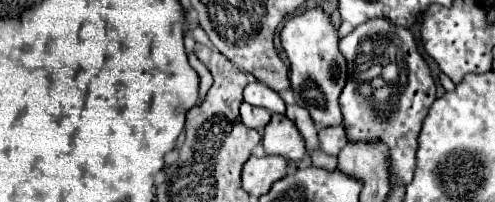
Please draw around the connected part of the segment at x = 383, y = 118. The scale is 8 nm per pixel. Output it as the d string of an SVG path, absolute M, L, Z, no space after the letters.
M372 19L358 25L352 33L340 39L340 51L348 61L348 81L340 95L340 107L344 115L344 127L348 141L384 141L390 147L390 183L408 185L416 167L416 151L418 151L418 135L422 123L436 99L436 85L430 77L430 69L422 55L418 53L418 45L408 29L396 27L386 19Z

